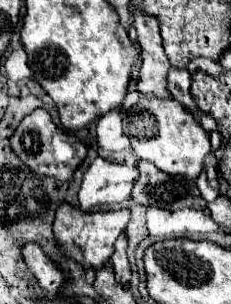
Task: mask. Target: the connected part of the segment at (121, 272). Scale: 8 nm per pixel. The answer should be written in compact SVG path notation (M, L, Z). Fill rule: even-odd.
M122 232L116 240L116 246L114 246L114 254L110 256L110 262L114 264L114 270L116 270L116 280L118 282L128 282L130 280L130 262L128 262L128 256L126 256L126 248L128 248L128 236L126 232Z

